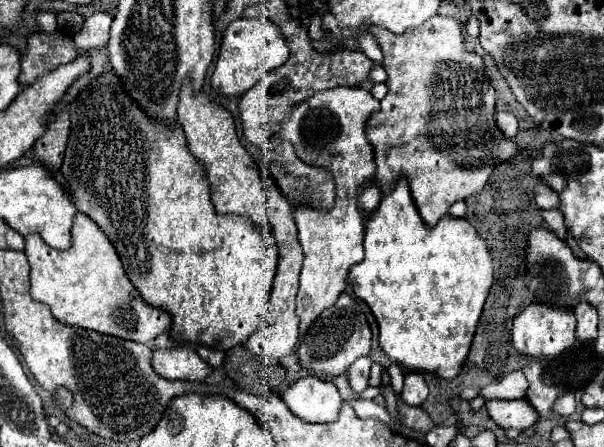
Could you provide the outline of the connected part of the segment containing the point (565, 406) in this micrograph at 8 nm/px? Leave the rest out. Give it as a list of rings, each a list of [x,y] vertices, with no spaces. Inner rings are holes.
[[[569,391],[565,393],[560,399],[556,401],[554,407],[552,408],[555,414],[568,416],[575,412],[576,402],[574,391]]]

